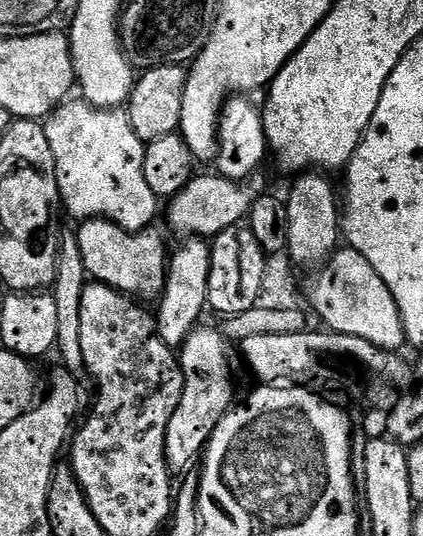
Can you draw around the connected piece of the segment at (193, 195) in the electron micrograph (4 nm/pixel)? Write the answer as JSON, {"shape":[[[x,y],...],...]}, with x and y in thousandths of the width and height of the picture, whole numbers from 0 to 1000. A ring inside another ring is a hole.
{"shape":[[[461,326],[400,377],[402,420],[428,438],[501,446],[520,431],[579,414],[600,373],[622,358],[617,328],[603,326],[574,340],[541,338],[522,326]]]}

